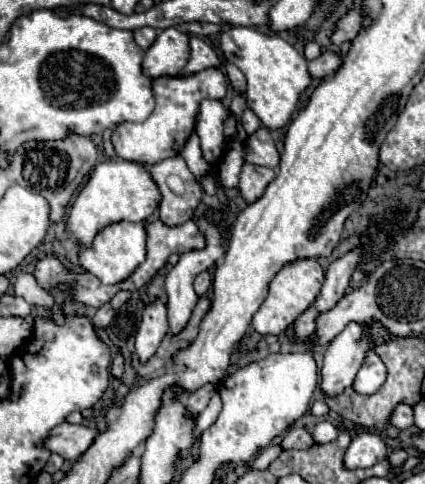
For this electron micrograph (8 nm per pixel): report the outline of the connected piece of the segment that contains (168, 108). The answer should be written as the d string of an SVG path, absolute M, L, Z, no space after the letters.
M204 69L186 77L158 77L152 81L152 91L156 95L156 109L152 115L142 123L120 123L112 133L112 145L120 159L154 165L162 159L176 157L194 131L200 103L204 99L224 99L226 79L218 69Z

